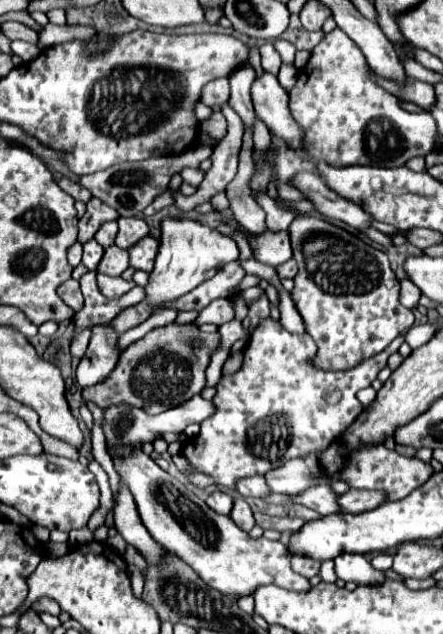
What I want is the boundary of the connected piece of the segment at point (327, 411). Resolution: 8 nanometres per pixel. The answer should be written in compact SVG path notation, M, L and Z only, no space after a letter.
M273 317L263 319L253 329L243 349L243 369L239 369L239 373L233 373L231 377L219 379L215 387L217 393L213 397L215 413L201 423L199 435L195 439L189 439L187 445L183 445L181 449L181 453L195 467L191 481L197 487L207 487L211 483L217 483L227 489L235 489L235 479L239 477L263 475L269 469L283 465L291 457L303 457L303 453L313 453L315 449L319 451L327 449L333 437L341 435L363 411L363 405L357 399L357 391L371 385L377 373L387 365L389 355L393 355L401 347L401 343L405 343L405 335L393 339L393 343L385 351L363 361L359 367L347 371L319 371L307 363L307 359L315 355L315 343L309 333L303 335L289 333Z

